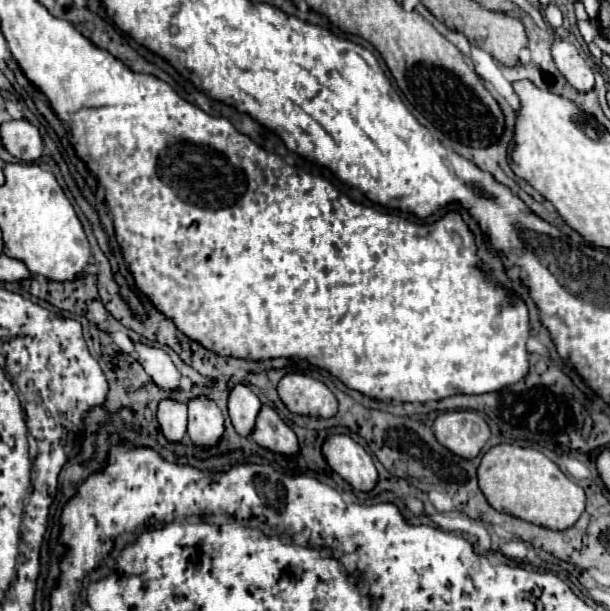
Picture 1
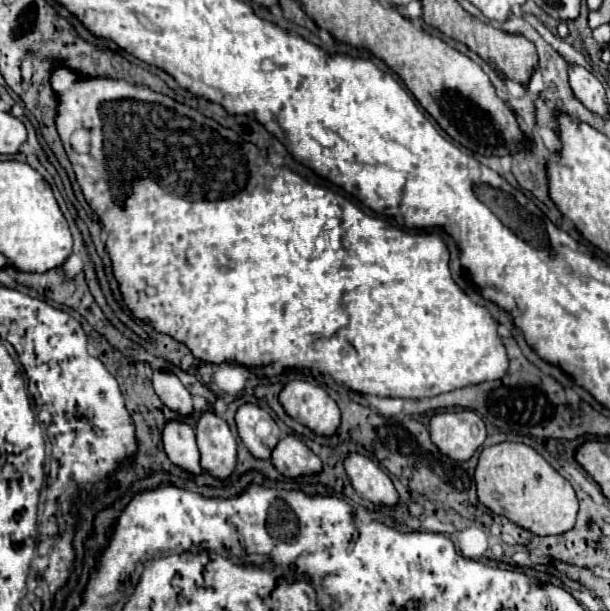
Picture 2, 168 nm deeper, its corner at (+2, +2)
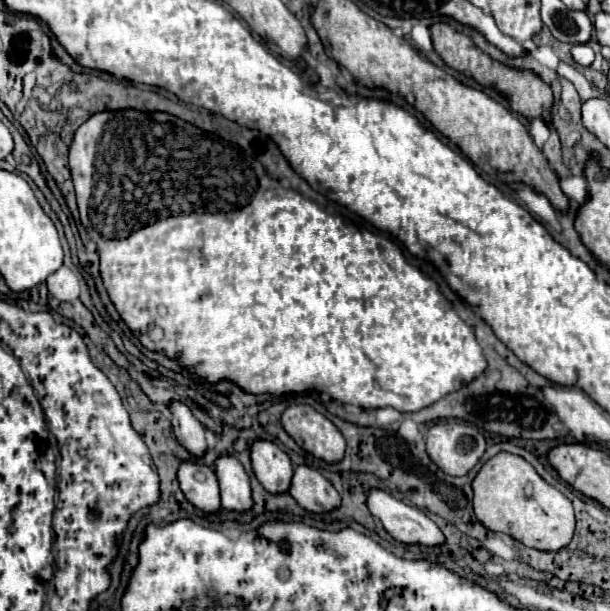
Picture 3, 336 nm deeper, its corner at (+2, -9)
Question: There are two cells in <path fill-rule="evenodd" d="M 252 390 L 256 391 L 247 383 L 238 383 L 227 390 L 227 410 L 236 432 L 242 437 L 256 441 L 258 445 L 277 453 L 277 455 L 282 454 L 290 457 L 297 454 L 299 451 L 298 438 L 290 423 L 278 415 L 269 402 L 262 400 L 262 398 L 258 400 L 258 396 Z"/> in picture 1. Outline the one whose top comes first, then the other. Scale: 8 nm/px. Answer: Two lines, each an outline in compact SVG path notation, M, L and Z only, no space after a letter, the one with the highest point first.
M238 383L227 390L227 410L230 420L236 432L247 438L252 432L257 414L264 402L262 398L258 400L258 396L252 390L256 391L247 383Z
M264 401L249 434L249 439L277 455L294 456L299 451L298 438L290 423L269 402Z

